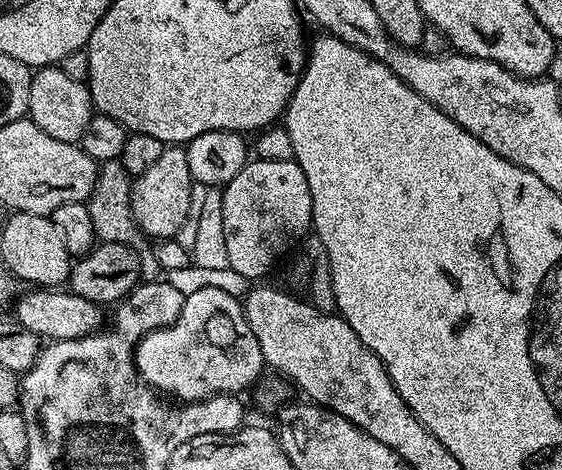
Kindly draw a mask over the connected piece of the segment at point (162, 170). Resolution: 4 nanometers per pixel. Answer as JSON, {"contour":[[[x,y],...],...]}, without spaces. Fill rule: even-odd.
{"contour":[[[181,145],[166,146],[165,152],[150,165],[147,173],[132,180],[130,193],[131,209],[134,213],[136,227],[142,236],[150,235],[153,241],[172,239],[187,221],[189,198],[194,181],[187,165],[187,153]]]}

